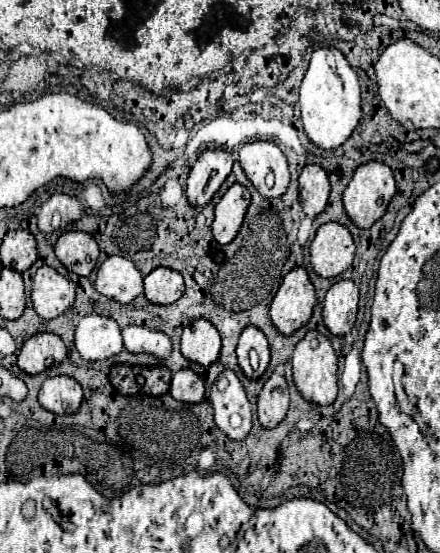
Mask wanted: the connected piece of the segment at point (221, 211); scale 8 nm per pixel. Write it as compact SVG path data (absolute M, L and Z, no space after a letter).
M233 184L219 200L219 204L215 206L215 220L213 220L213 238L219 244L229 244L239 234L249 204L251 194L241 184Z

